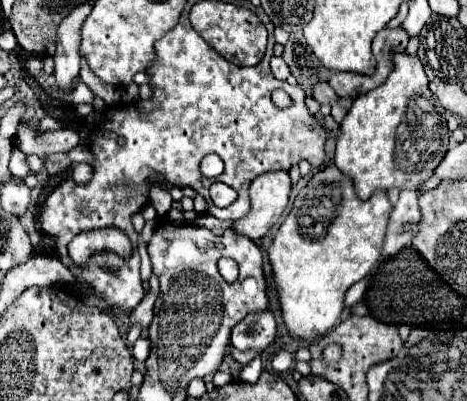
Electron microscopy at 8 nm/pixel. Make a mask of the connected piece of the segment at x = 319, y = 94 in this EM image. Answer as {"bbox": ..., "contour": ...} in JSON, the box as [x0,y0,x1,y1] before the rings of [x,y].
{"bbox":[310,81,340,103],"contour":[[[320,81],[320,83],[316,83],[314,87],[312,87],[312,93],[310,93],[310,97],[312,99],[316,99],[318,103],[338,103],[340,99],[338,99],[338,95],[332,91],[332,87],[326,83],[326,81]]]}

